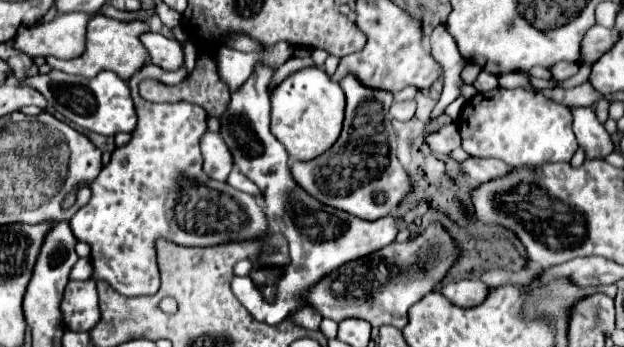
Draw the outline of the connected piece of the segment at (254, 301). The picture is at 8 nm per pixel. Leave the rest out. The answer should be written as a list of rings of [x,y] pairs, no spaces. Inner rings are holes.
[[[256,64],[246,84],[236,94],[232,94],[228,110],[220,118],[222,124],[220,136],[228,144],[234,162],[242,170],[242,174],[246,174],[252,182],[256,182],[256,186],[264,192],[266,202],[268,204],[278,202],[278,206],[266,206],[266,216],[278,224],[278,230],[288,240],[292,258],[282,282],[278,284],[278,296],[274,304],[268,304],[262,298],[260,290],[248,276],[234,276],[231,282],[232,292],[256,320],[266,324],[280,324],[290,310],[304,306],[300,302],[300,292],[304,288],[314,286],[318,278],[340,268],[344,262],[350,262],[354,258],[366,256],[374,250],[380,250],[382,246],[392,244],[398,234],[398,228],[394,216],[384,216],[374,222],[360,220],[348,212],[326,206],[318,202],[314,196],[306,194],[306,190],[300,190],[298,182],[294,182],[290,174],[286,148],[270,132],[272,106],[270,106],[268,84],[272,76],[274,76],[272,66]]]

